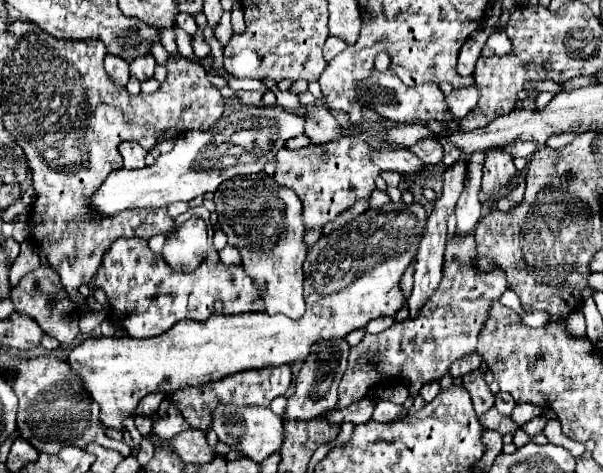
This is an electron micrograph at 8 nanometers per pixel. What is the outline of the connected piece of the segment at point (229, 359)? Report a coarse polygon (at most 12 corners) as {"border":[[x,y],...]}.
{"border":[[388,202],[322,234],[298,320],[180,320],[88,338],[68,364],[122,428],[146,394],[302,362],[396,316],[426,228]]}

